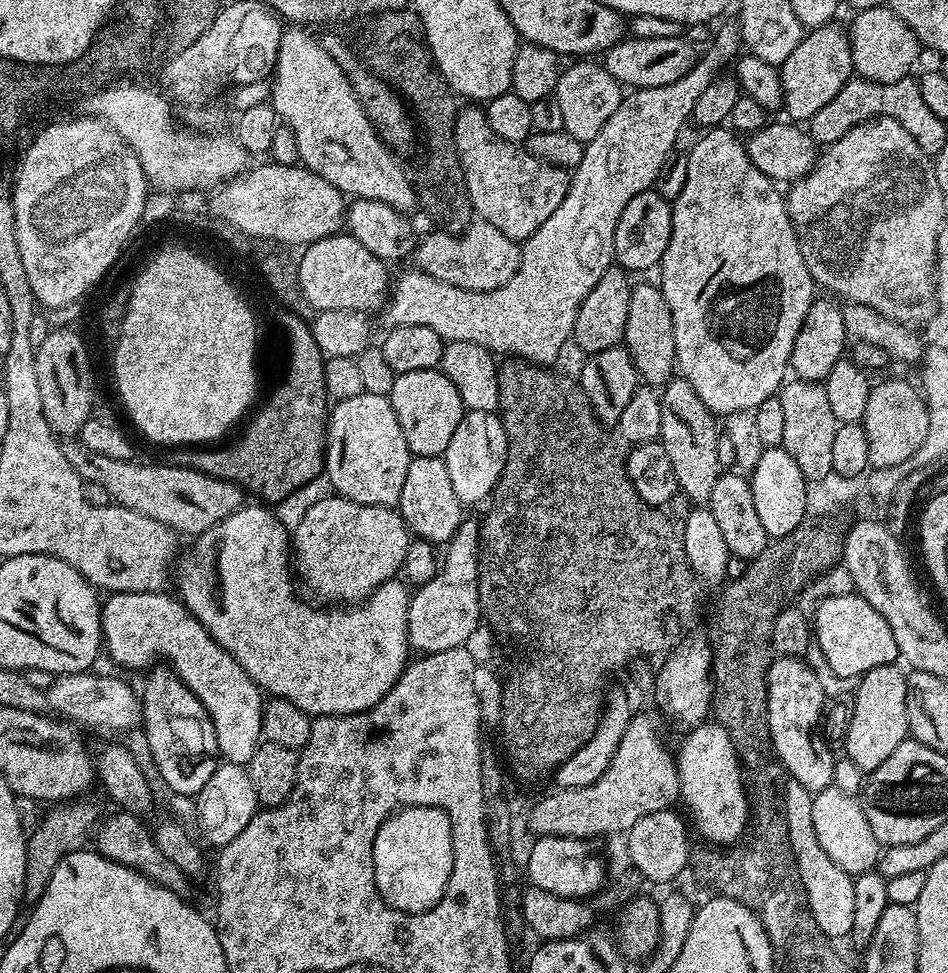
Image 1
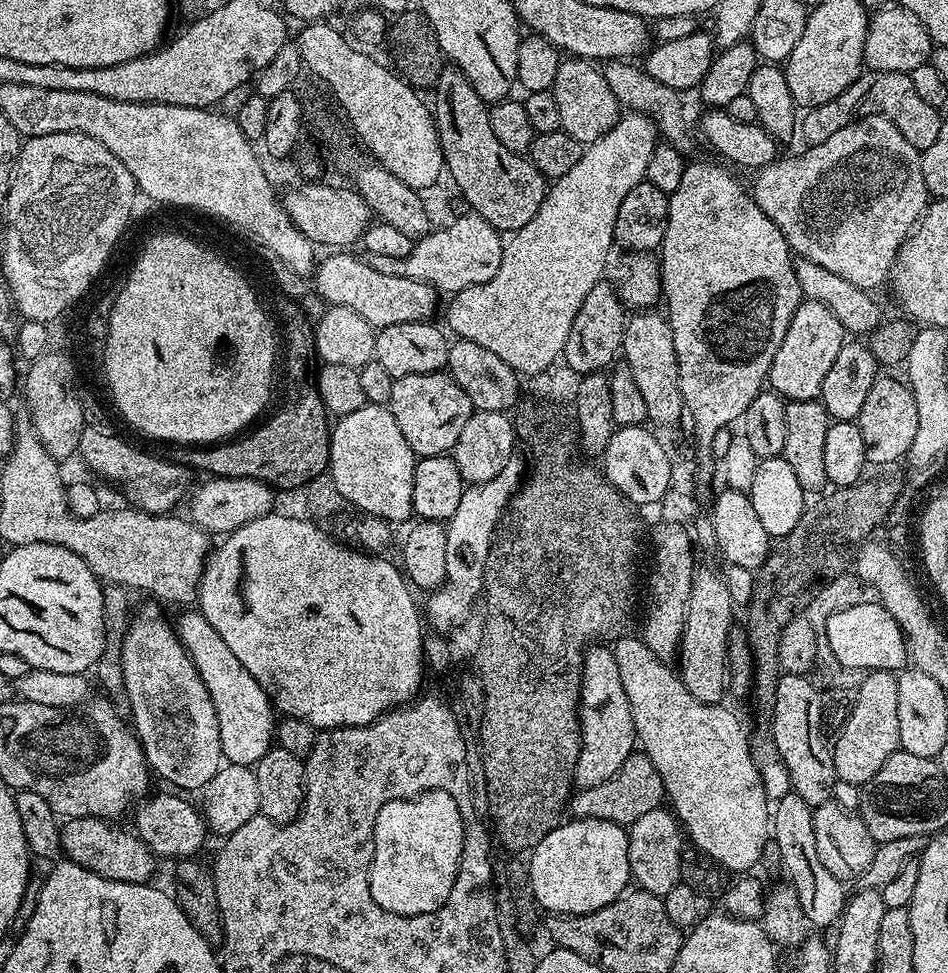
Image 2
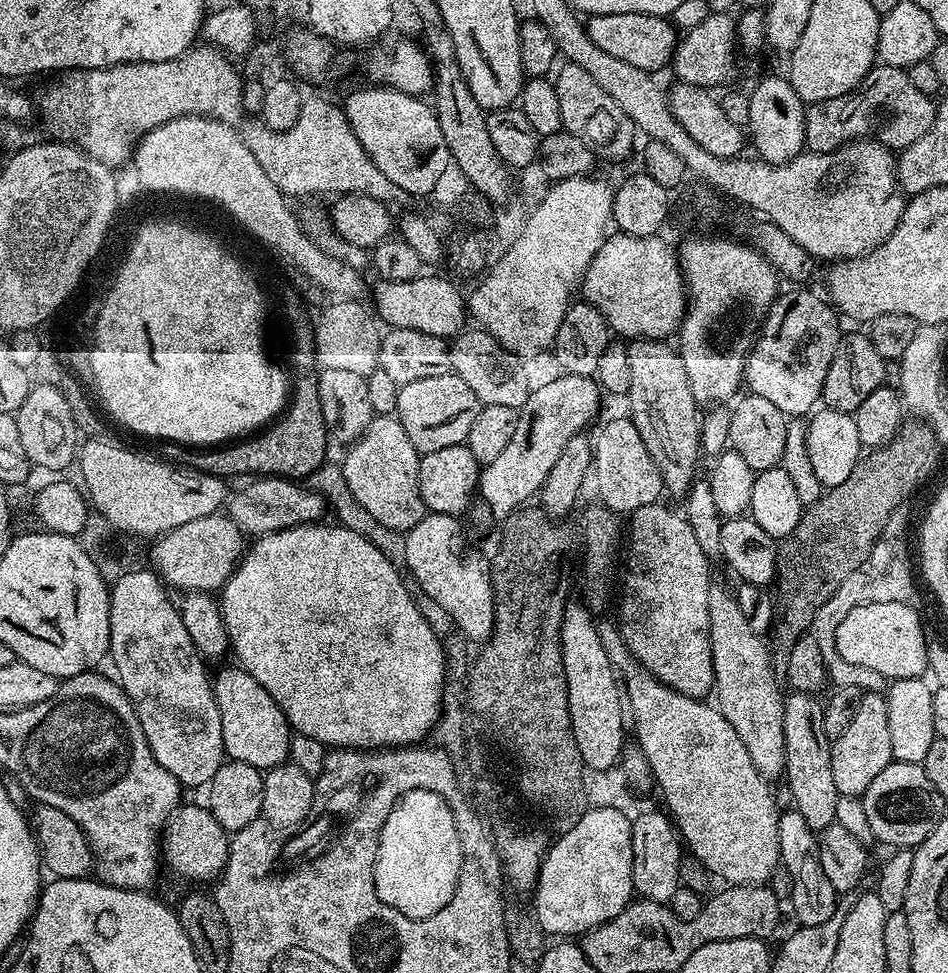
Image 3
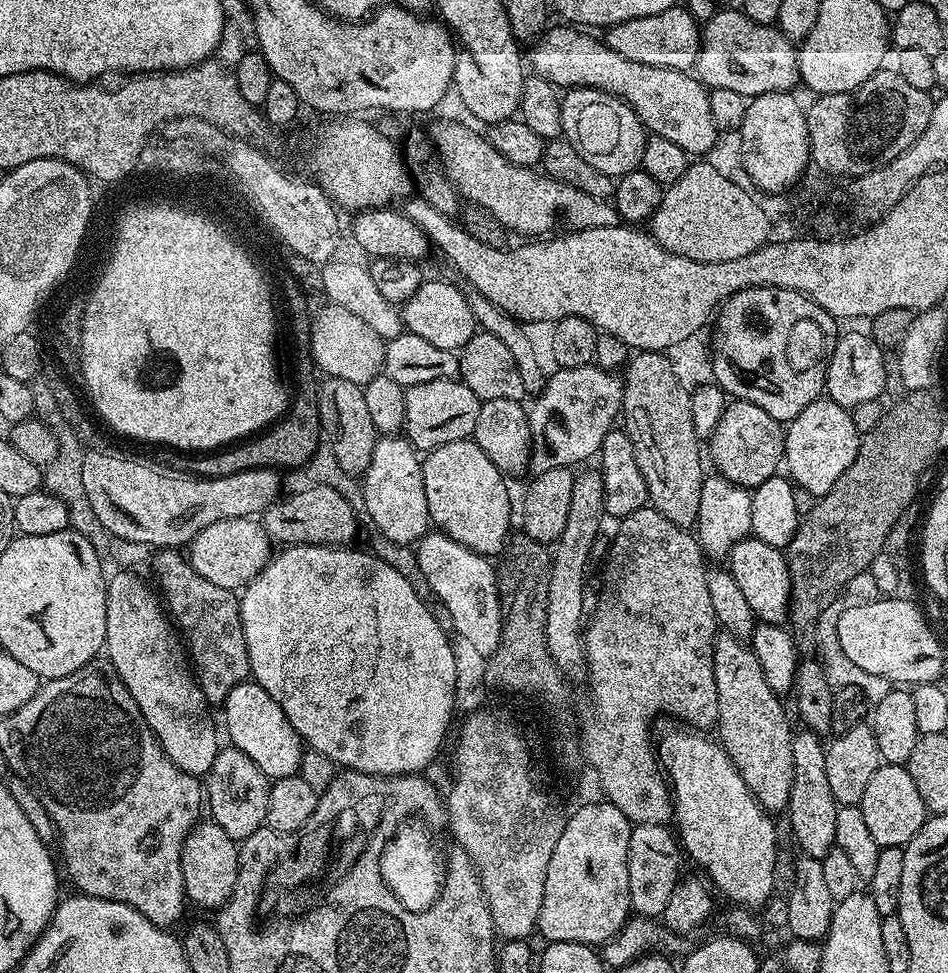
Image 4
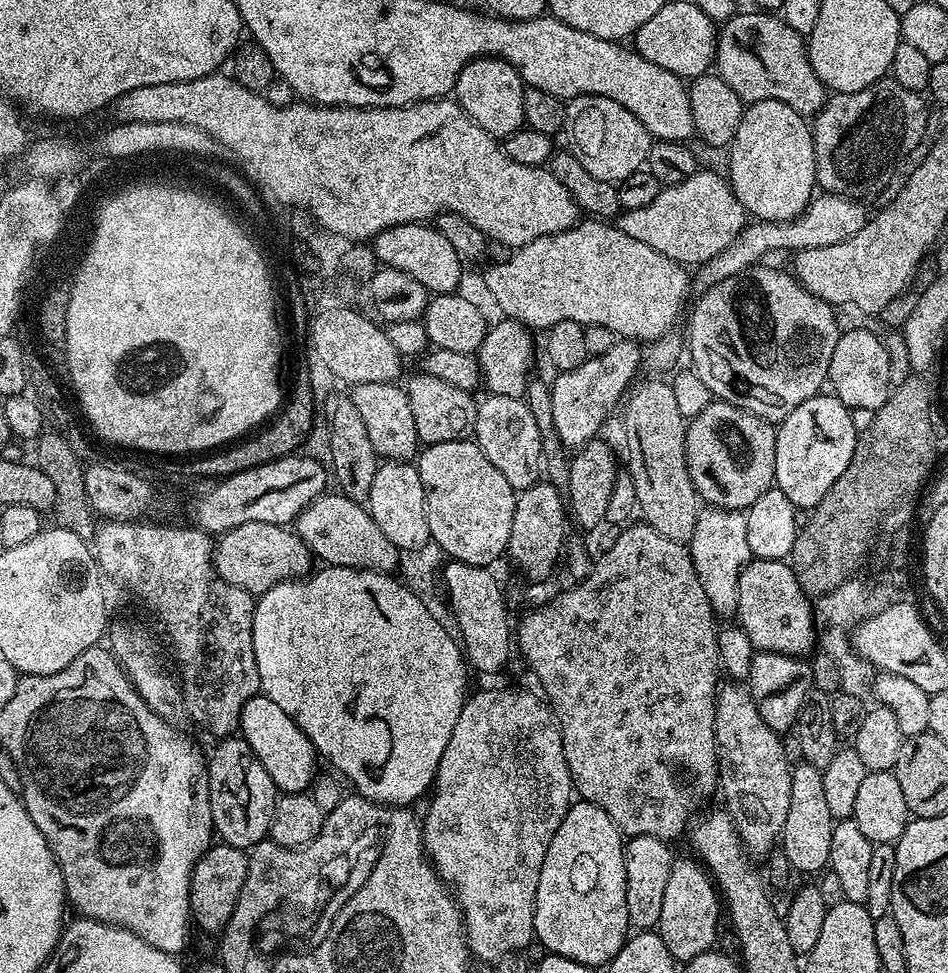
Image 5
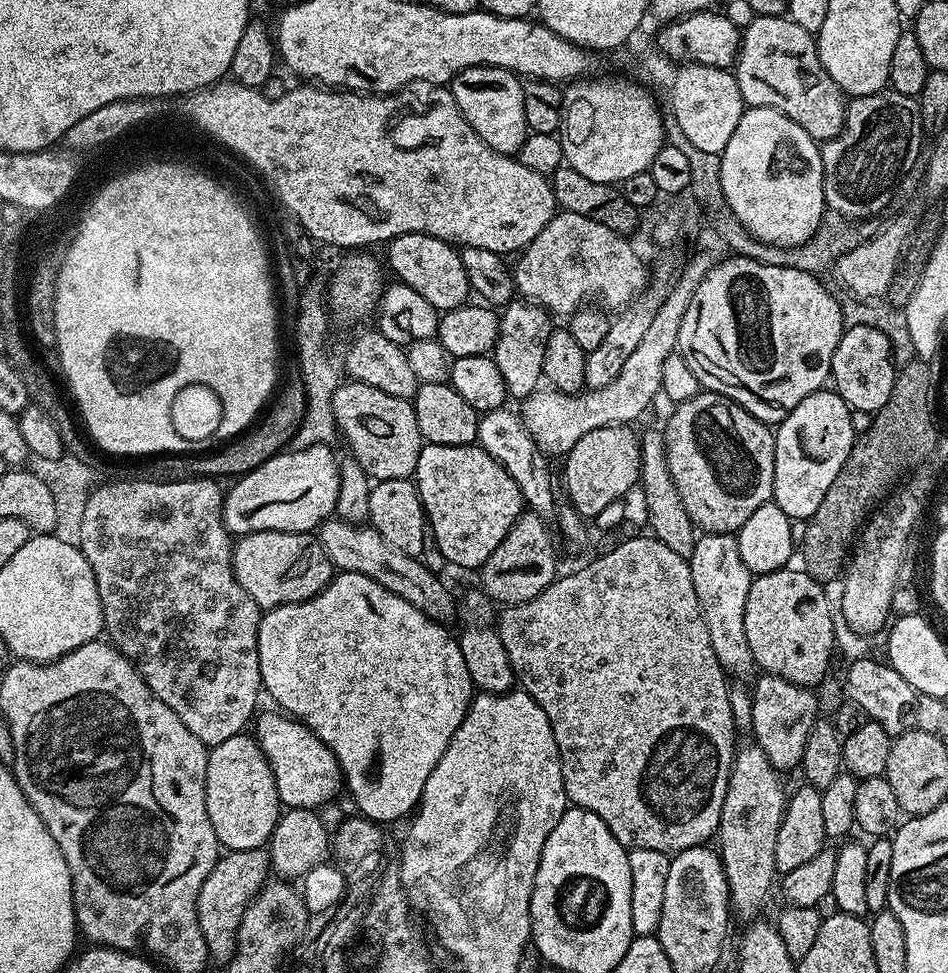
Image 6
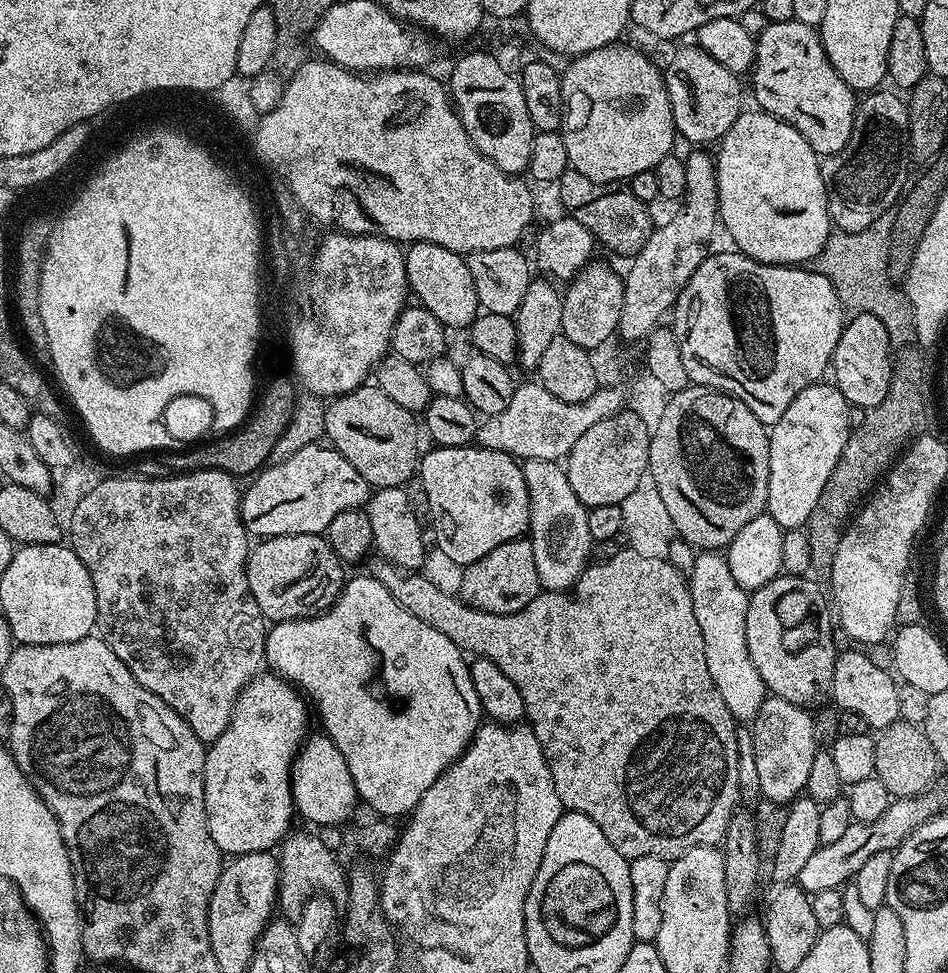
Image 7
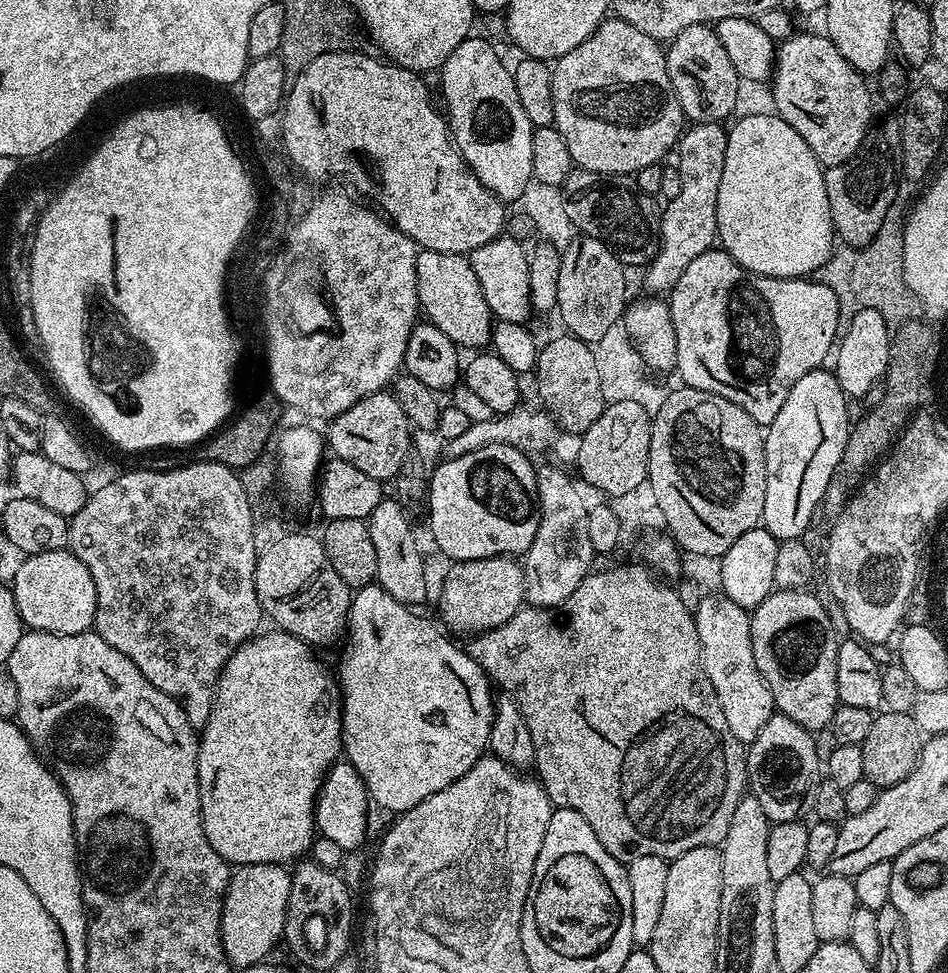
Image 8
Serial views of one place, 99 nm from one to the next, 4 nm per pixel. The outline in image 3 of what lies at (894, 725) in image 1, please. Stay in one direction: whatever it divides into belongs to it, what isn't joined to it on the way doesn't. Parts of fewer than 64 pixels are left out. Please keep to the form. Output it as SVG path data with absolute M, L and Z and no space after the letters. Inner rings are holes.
M865 691L858 702L858 710L851 720L850 726L842 730L837 740L831 741L832 757L830 758L830 774L834 774L834 786L842 796L863 797L864 791L892 763L890 750L890 726L886 722L885 693Z

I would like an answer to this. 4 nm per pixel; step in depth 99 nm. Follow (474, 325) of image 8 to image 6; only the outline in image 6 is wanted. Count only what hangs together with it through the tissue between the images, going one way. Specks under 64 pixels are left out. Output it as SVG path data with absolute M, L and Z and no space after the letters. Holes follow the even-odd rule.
M402 234L398 238L389 240L386 245L388 251L387 267L397 281L422 294L430 306L443 314L469 299L470 289L466 270L462 266L459 251L449 241L439 240L430 234Z

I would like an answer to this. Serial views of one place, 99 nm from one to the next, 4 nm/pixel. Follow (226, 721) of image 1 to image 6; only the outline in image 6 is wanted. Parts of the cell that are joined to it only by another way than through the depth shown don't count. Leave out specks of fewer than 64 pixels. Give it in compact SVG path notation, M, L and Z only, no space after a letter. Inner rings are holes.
M261 711L255 717L254 735L262 754L272 768L278 798L285 809L310 808L320 809L324 804L331 804L342 792L342 777L335 754L304 724L295 718L289 718L283 711Z

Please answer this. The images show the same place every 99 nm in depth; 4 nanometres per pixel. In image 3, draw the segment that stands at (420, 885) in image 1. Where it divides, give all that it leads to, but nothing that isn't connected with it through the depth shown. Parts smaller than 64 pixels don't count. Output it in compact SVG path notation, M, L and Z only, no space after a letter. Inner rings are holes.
M412 789L397 800L383 823L372 868L375 893L399 913L425 920L453 897L463 857L457 822L447 800L438 792Z

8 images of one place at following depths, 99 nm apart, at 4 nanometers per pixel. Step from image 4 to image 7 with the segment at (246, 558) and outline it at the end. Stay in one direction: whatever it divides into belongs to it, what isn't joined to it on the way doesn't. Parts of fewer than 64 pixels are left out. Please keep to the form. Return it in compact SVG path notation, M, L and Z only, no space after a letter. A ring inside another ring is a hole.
M286 534L285 536L269 536L261 539L260 544L251 549L246 562L246 582L250 586L250 594L254 594L254 602L258 602L258 610L262 610L265 621L303 620L309 616L319 616L340 597L346 583L345 565L334 554L327 539L320 534Z

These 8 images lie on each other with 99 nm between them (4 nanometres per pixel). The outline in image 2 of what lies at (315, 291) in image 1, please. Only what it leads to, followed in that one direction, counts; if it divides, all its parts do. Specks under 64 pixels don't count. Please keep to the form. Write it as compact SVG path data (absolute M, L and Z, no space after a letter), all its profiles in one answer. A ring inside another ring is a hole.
M336 250L319 261L314 272L314 290L329 306L350 306L379 330L398 322L431 321L436 312L438 293L426 282L414 278L398 278L394 274L382 274L368 265L367 259L351 256L351 251Z

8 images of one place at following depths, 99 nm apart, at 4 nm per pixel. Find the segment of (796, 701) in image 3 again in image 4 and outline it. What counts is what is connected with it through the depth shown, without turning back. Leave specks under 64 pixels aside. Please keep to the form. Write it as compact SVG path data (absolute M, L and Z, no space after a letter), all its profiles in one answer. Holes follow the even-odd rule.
M800 730L792 737L792 748L794 780L786 807L788 824L792 827L797 846L801 848L799 851L821 861L836 842L834 818L838 807L834 794L830 794L830 782L826 779L826 744L815 732Z

